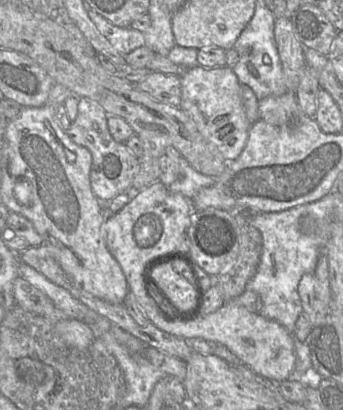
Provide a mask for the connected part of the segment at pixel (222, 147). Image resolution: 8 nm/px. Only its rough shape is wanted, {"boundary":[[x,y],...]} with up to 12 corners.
{"boundary":[[229,66],[181,75],[180,109],[228,163],[250,129]]}

